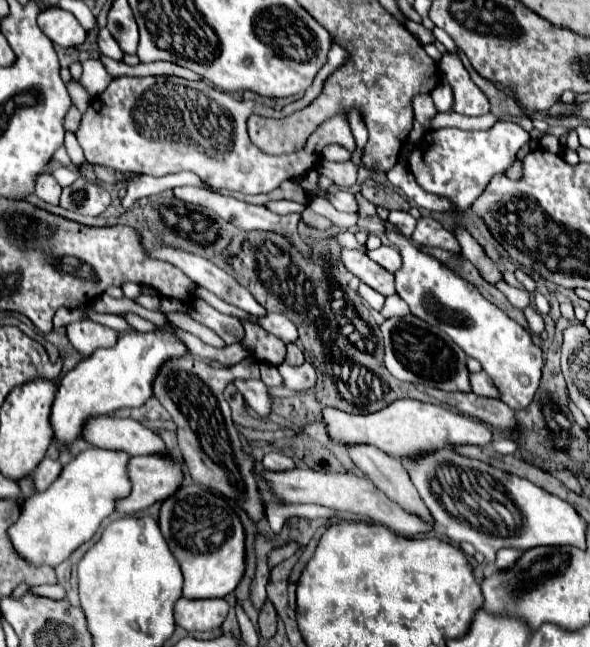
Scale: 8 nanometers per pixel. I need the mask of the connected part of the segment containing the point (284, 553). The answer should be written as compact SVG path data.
M291 542L283 547L274 549L268 559L270 571L282 561L292 556L298 549L299 545L296 542Z

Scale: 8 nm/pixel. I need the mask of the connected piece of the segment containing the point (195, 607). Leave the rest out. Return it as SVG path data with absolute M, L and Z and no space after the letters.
M179 599L175 603L175 623L185 631L213 631L227 617L225 599Z

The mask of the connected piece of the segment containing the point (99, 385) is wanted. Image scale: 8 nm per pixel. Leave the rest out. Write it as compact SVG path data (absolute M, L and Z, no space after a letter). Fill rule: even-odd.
M157 329L155 333L129 331L119 335L119 341L109 349L97 349L71 369L61 381L51 407L49 423L53 427L53 443L63 449L83 437L83 427L91 417L111 415L123 407L139 407L151 395L151 383L157 369L169 357L181 357L187 347L169 331Z

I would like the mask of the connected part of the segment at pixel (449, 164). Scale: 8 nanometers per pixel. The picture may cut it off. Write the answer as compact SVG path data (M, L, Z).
M499 121L495 123L491 129L487 131L461 131L461 129L437 129L437 131L427 131L421 141L417 143L417 147L413 149L413 153L409 155L409 169L411 173L417 177L417 183L423 185L423 189L429 189L431 193L437 195L445 195L449 197L455 205L457 211L465 211L485 189L485 185L489 183L489 179L499 173L499 171L507 171L513 163L515 163L515 155L517 151L527 145L531 141L531 135L517 123L513 121Z

